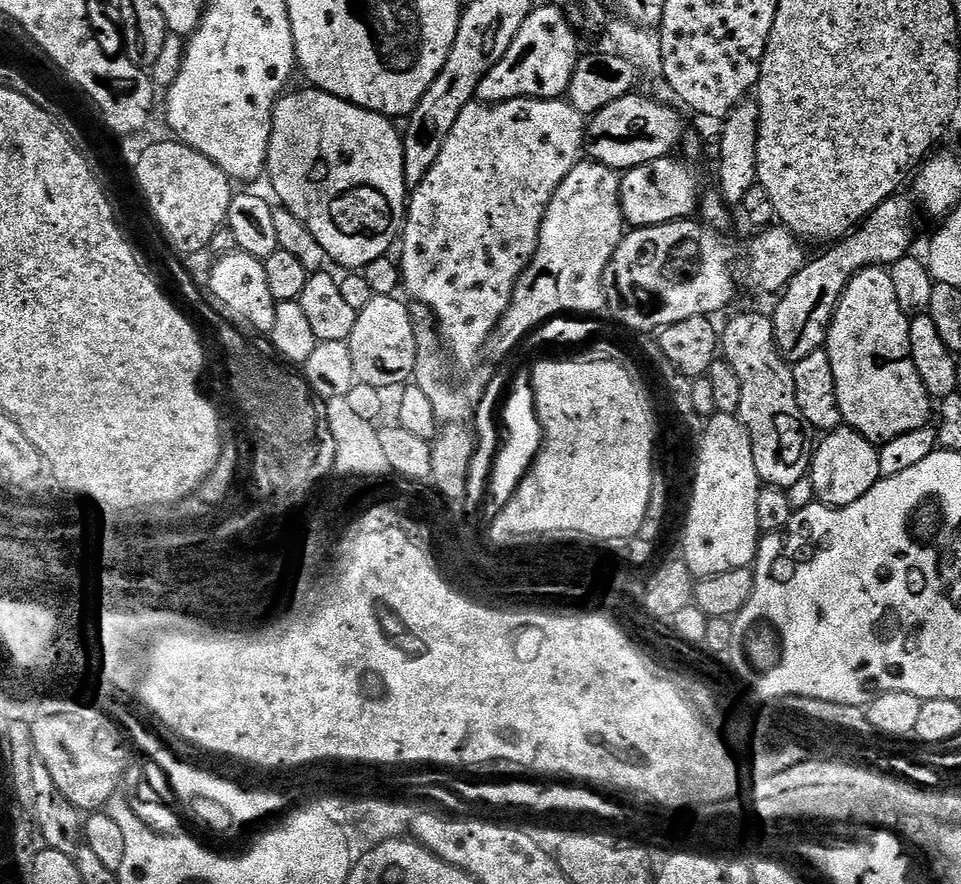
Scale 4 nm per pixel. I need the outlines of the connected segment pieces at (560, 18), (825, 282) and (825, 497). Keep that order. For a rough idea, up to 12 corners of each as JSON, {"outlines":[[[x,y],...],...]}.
{"outlines":[[[533,7],[475,99],[559,100],[581,55],[558,8]],[[884,200],[784,289],[771,313],[794,365],[824,348],[862,268],[909,255],[918,208]],[[841,426],[810,456],[819,503],[845,508],[881,480],[877,445]]]}

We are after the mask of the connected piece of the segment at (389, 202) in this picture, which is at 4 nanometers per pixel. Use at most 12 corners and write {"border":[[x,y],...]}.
{"border":[[321,88],[272,112],[266,176],[344,270],[389,255],[393,121]]}

